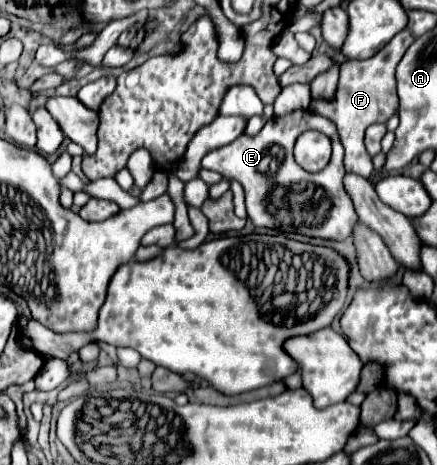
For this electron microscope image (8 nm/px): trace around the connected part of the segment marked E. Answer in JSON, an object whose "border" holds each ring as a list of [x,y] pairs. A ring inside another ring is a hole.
{"border":[[[299,109],[287,113],[283,117],[273,117],[265,123],[265,127],[255,135],[239,135],[233,143],[209,151],[203,161],[203,169],[211,169],[221,173],[225,179],[237,179],[245,189],[245,203],[247,203],[247,217],[257,227],[281,229],[285,233],[301,233],[309,237],[323,237],[323,239],[345,239],[353,233],[357,225],[357,213],[349,193],[345,191],[343,177],[343,145],[337,139],[337,131],[331,119],[313,113],[311,109]],[[315,129],[331,137],[333,141],[333,157],[329,165],[319,173],[303,171],[293,159],[293,145],[295,139],[307,131]],[[273,193],[281,195],[277,199],[269,199]]]}

